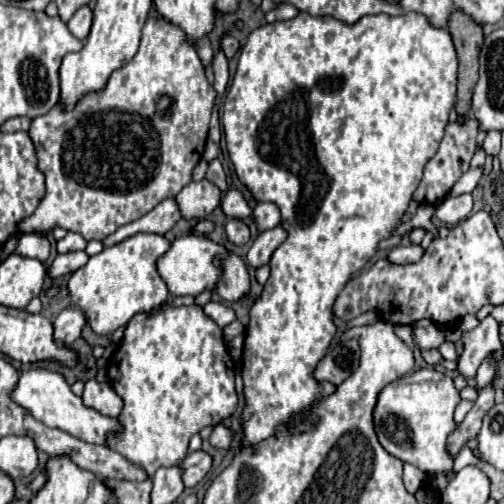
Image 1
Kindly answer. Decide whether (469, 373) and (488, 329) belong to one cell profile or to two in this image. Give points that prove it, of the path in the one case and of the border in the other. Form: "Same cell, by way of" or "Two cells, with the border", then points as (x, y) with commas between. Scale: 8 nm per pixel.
Same cell, by way of (467, 368), (469, 348), (488, 345)

